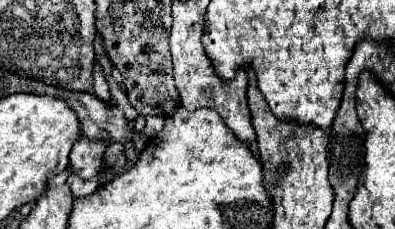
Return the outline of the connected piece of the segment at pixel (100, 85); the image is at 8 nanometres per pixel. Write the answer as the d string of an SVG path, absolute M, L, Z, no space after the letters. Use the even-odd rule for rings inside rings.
M95 64L95 84L93 84L93 94L97 96L97 98L101 98L101 100L105 100L105 102L109 102L109 104L115 104L113 102L113 98L111 98L111 94L109 94L109 86L107 86L107 80L105 80L105 76L103 76L103 72L101 72L101 68Z

